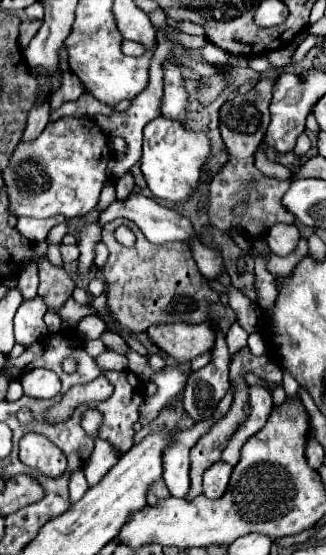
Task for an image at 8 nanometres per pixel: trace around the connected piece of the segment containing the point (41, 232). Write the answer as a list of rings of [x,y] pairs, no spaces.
[[[57,215],[57,217],[49,217],[49,219],[35,219],[35,217],[27,217],[27,219],[19,219],[17,229],[19,229],[19,233],[21,233],[23,237],[33,239],[33,243],[37,243],[37,241],[47,239],[49,231],[51,231],[55,225],[65,223],[65,221],[67,221],[67,219],[65,219],[65,217],[61,217],[61,215]]]

